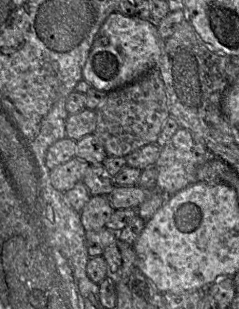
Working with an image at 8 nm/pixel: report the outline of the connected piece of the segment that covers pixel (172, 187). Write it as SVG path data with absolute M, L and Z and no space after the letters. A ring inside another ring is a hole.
M179 128L161 147L155 163L157 190L171 196L197 182L199 167L211 159L207 147L187 129Z

